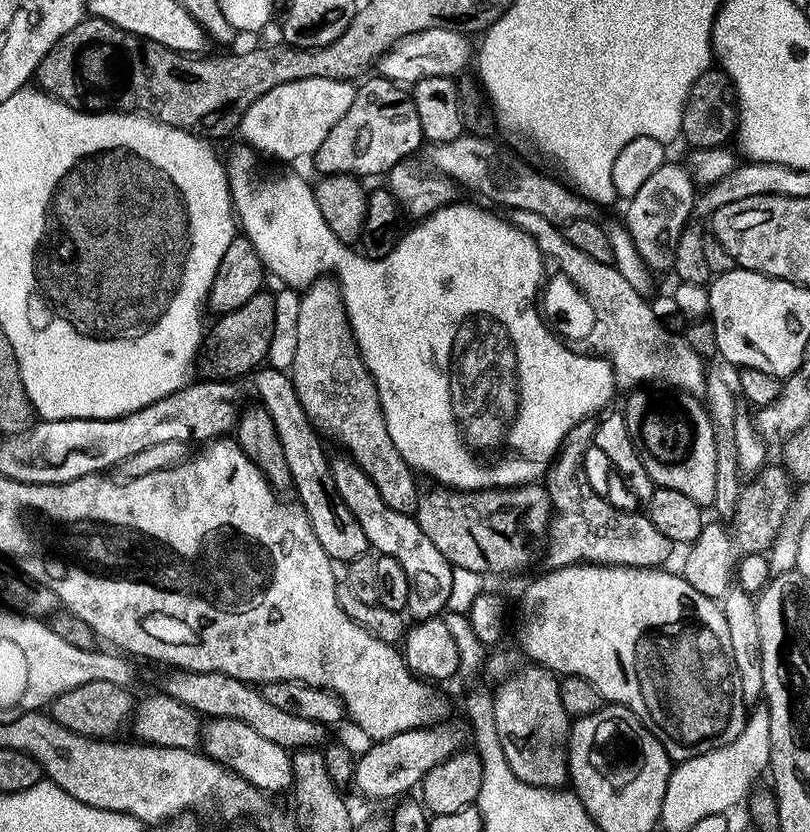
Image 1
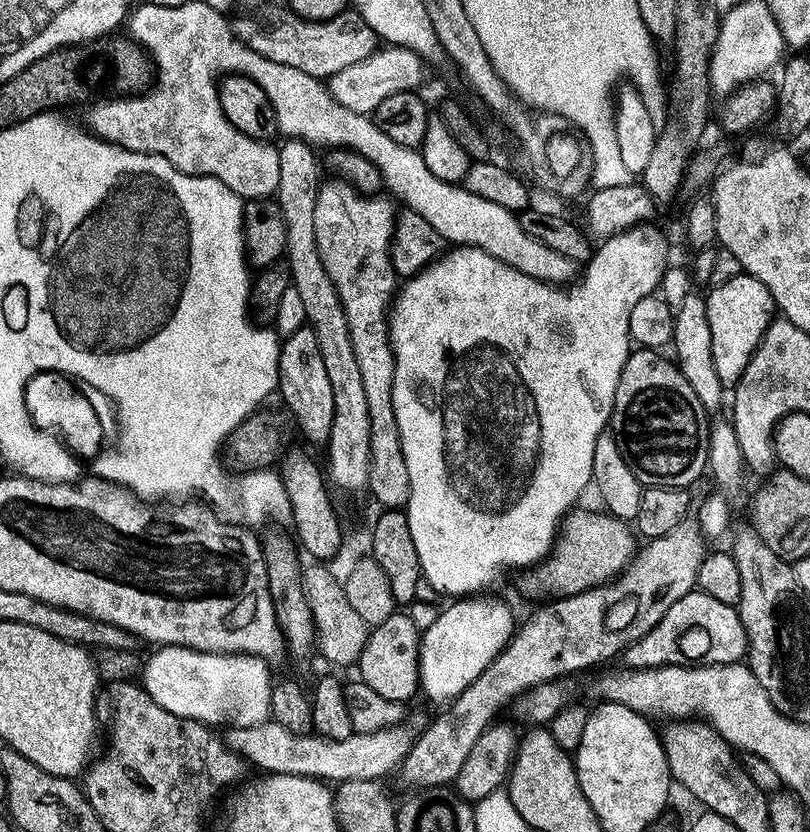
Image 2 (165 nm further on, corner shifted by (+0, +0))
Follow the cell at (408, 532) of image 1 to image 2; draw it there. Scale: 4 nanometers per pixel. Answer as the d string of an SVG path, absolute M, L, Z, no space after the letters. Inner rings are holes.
M305 326L283 337L278 374L278 396L284 399L285 406L292 411L301 434L312 444L327 445L330 426L334 422L334 394L330 391L330 378L326 375L322 350L318 350L318 338L314 338L312 328Z

